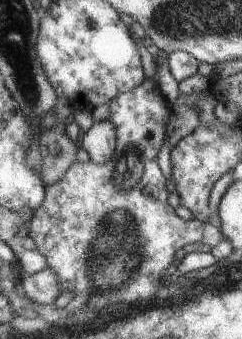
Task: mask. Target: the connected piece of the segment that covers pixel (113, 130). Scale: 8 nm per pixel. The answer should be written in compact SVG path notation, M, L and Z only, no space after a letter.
M109 118L95 123L85 132L82 144L93 162L107 164L117 154L118 138L119 131L117 130L117 126Z

